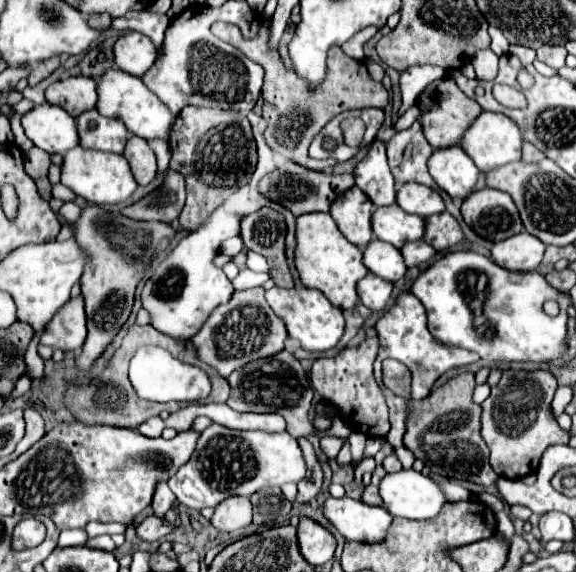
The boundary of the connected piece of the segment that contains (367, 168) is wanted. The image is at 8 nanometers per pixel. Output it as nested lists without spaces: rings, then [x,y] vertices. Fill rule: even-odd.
[[[384,143],[376,149],[370,145],[368,155],[354,167],[356,187],[360,187],[374,205],[396,203],[396,183],[388,167]]]

